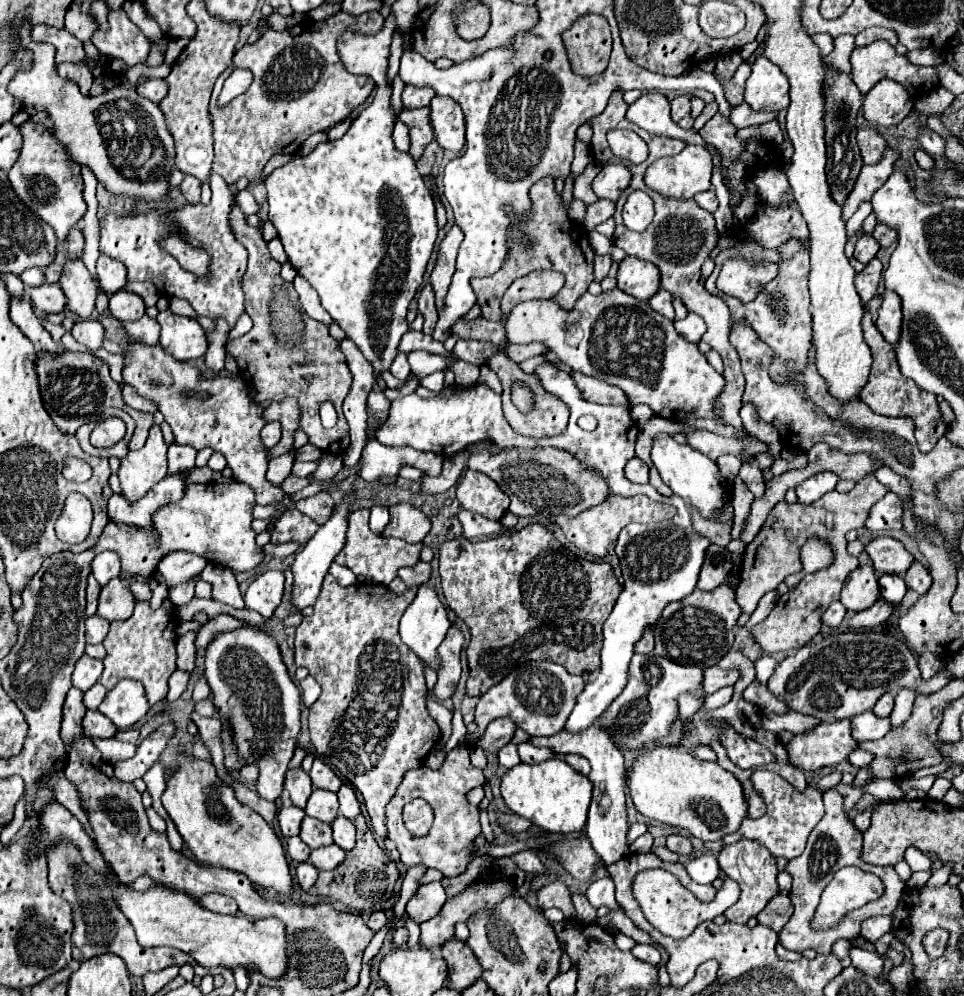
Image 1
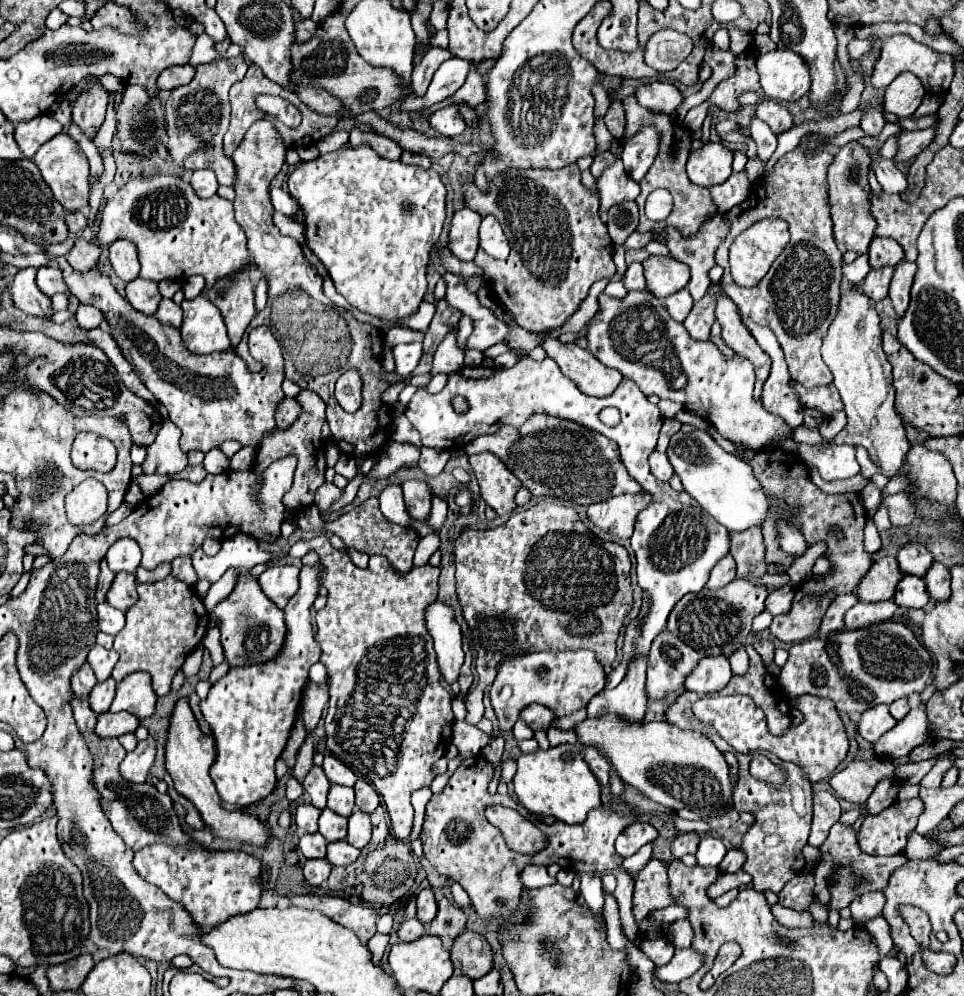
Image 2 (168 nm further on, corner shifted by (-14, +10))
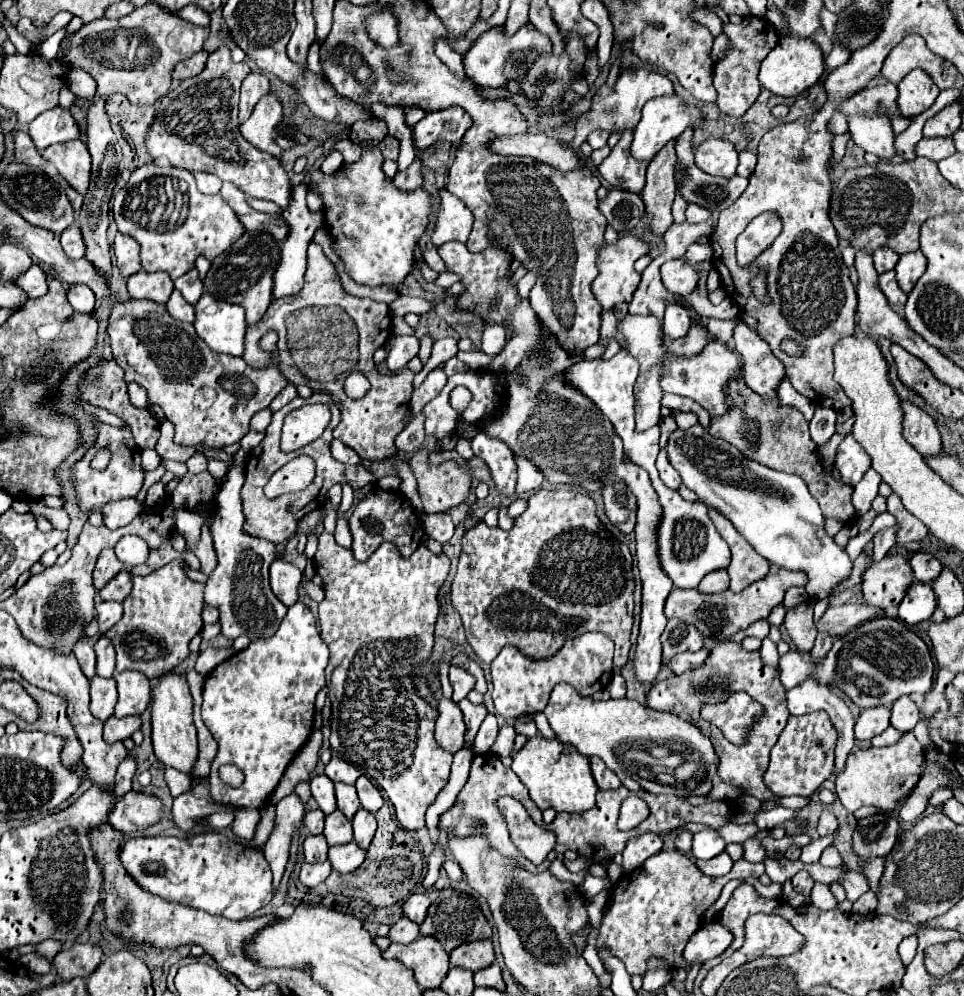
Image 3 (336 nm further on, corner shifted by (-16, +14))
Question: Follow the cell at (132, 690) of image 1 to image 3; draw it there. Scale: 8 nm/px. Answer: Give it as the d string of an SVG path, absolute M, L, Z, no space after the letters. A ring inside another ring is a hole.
M120 672L118 676L114 676L118 682L118 704L114 714L118 718L122 716L138 716L142 714L152 698L152 688L150 688L150 680L144 678L144 674L140 672Z

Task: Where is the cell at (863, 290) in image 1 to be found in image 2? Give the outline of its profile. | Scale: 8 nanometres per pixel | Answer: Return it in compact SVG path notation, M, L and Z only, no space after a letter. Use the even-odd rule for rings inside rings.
M884 266L880 270L870 270L870 274L866 276L866 280L862 284L862 290L872 302L884 300L888 296L888 286L890 286L890 280L892 280L892 272L894 272L892 266Z

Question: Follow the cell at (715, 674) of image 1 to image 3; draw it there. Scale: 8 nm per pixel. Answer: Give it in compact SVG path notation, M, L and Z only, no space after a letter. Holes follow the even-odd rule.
M702 648L702 650L698 650L698 652L676 654L676 658L672 658L670 668L674 670L674 674L684 674L686 670L694 670L694 668L702 666L708 656L710 656L710 652L708 652L706 648Z

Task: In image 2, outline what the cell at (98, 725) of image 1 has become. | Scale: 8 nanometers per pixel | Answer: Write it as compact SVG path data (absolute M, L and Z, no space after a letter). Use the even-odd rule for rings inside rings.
M104 712L98 716L98 724L96 724L96 734L100 738L118 738L122 734L134 732L140 726L140 720L134 718L134 714L126 714L126 712Z

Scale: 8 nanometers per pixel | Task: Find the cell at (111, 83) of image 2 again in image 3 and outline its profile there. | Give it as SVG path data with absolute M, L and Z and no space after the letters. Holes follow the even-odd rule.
M74 70L68 78L68 88L76 98L92 98L96 94L96 80L84 70Z

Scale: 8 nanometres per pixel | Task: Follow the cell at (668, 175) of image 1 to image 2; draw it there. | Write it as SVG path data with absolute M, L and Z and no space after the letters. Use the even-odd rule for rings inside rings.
M710 142L688 156L686 172L694 184L708 188L730 178L732 160L734 152L730 148L726 148L722 142Z

